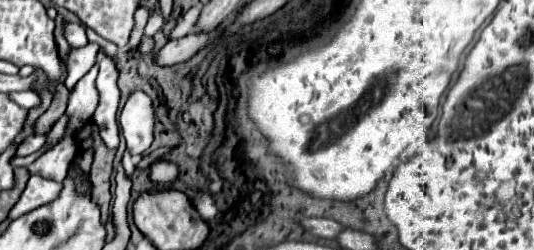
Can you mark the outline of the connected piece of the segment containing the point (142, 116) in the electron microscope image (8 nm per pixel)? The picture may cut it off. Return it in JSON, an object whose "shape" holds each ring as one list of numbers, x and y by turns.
{"shape":[[133,93,121,111,119,125,127,141,127,151,131,157,139,159,153,143,155,109,151,97,145,93]]}

